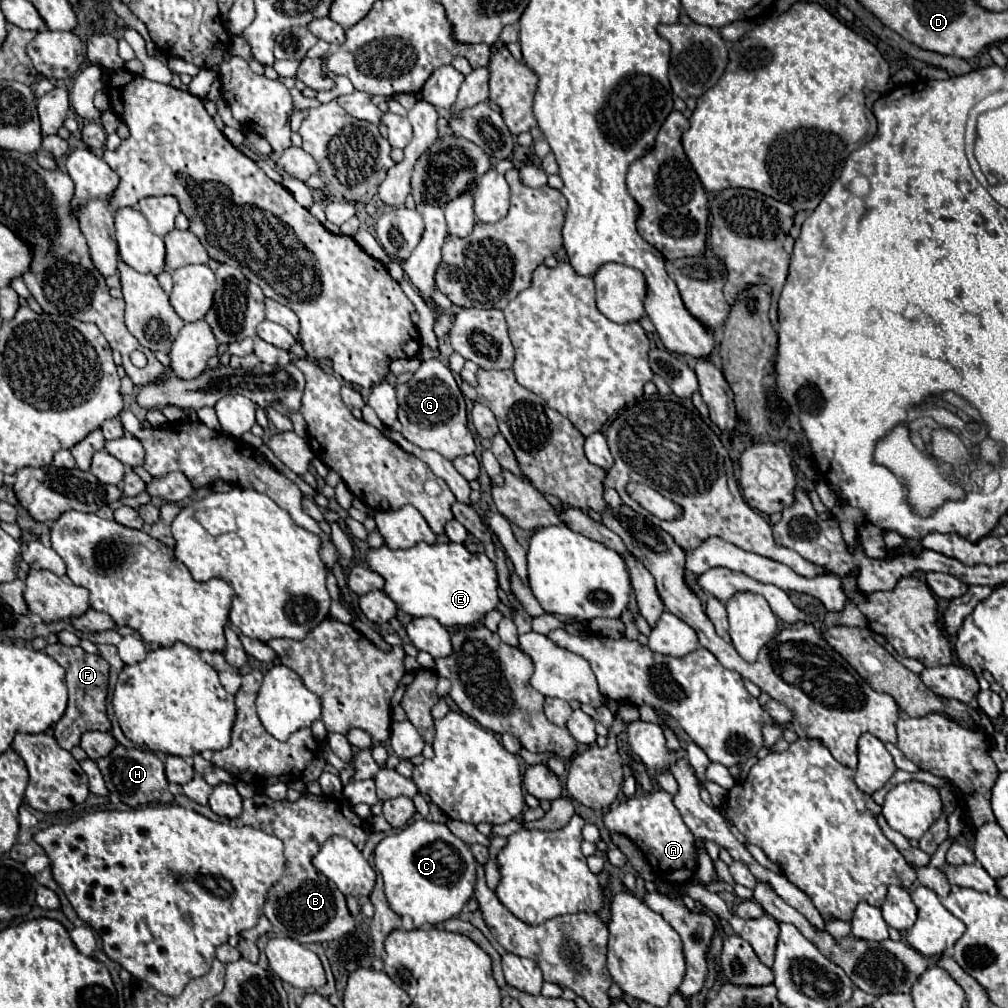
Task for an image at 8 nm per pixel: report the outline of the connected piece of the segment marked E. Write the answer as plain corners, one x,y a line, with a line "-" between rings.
418,543
412,549
390,549
382,545
368,549
366,565
370,571
384,577
382,591
402,607
402,611
412,617
434,617
444,627
478,623
500,603
494,563
484,553
470,553
458,543

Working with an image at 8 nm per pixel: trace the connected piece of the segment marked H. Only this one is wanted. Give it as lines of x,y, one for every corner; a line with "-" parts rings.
116,745
110,751
110,755
100,757
96,763
104,775
108,791
116,793
120,797
120,801
130,805
130,807
140,807
140,805
150,805
150,803
172,803
174,801
172,793
168,791
164,763
152,751
126,749
124,745

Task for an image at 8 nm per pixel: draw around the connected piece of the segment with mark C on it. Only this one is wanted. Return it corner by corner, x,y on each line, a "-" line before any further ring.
414,821
406,829
384,837
374,849
374,863
384,879
384,893
394,913
412,917
414,925
438,925
456,917
474,893
476,859
470,847
442,823

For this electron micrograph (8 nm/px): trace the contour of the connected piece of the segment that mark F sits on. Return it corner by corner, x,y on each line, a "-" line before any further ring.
62,643
46,645
44,649
66,669
68,687
68,707
62,719
54,727
54,737
58,745
66,751
80,743
80,737
88,731
108,731
110,719
106,715
106,691
108,691
108,663
100,655
86,653
82,647
66,647

